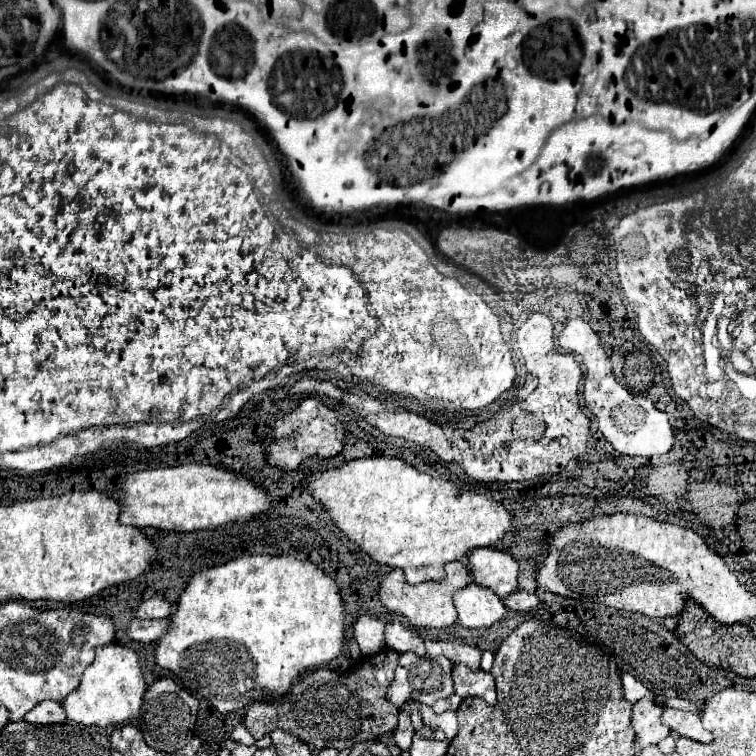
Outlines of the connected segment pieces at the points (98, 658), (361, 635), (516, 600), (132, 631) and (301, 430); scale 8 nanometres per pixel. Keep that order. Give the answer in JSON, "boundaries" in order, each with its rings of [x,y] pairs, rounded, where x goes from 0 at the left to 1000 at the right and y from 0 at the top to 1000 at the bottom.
{"boundaries":[[[[149,849],[142,854],[128,854],[126,873],[110,889],[102,913],[97,913],[81,931],[89,942],[89,950],[102,958],[134,963],[157,960],[176,955],[184,947],[192,910],[194,907],[187,894],[181,865],[173,857]]],[[[475,815],[467,823],[467,841],[478,857],[480,865],[496,865],[509,854],[509,825],[501,817],[491,815]]],[[[681,780],[671,791],[665,791],[665,799],[671,807],[705,807],[713,802],[713,791],[694,780]]],[[[176,817],[171,823],[168,831],[168,841],[179,849],[189,849],[189,852],[200,852],[208,849],[213,844],[213,839],[218,839],[224,823],[221,820],[187,820],[187,817]]],[[[414,526],[401,529],[393,542],[372,550],[361,566],[358,574],[364,577],[364,585],[353,587],[353,608],[361,616],[369,616],[372,622],[396,622],[403,606],[422,603],[422,606],[440,606],[456,593],[459,566],[451,558],[448,548],[435,542],[427,532],[419,532]]]]}

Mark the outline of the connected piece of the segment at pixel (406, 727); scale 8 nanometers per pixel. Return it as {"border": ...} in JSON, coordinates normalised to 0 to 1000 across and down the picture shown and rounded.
{"border":[[[528,942],[528,960],[522,966],[522,981],[525,981],[525,987],[530,992],[541,992],[546,971],[549,971],[549,966],[546,966],[541,944],[538,942]]]}

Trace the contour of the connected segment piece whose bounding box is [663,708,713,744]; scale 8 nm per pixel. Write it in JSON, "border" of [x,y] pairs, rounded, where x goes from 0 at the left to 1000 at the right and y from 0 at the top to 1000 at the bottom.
{"border":[[[880,937],[877,939],[877,955],[888,963],[888,968],[893,968],[896,974],[906,974],[911,979],[919,981],[940,981],[943,971],[935,968],[927,960],[927,947],[917,944],[917,942],[906,942],[906,939],[893,939],[893,937]]]}

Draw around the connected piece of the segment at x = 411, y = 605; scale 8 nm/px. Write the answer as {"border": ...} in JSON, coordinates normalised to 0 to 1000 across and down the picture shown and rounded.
{"border":[[[594,743],[589,765],[583,770],[570,767],[570,770],[557,770],[549,775],[536,770],[536,759],[530,754],[520,751],[504,767],[501,791],[512,807],[541,817],[541,823],[552,831],[560,831],[560,828],[562,831],[591,831],[591,828],[604,823],[604,807],[599,802],[599,783],[618,775],[620,770],[623,770],[623,762],[620,762],[618,749],[612,743]]]}

